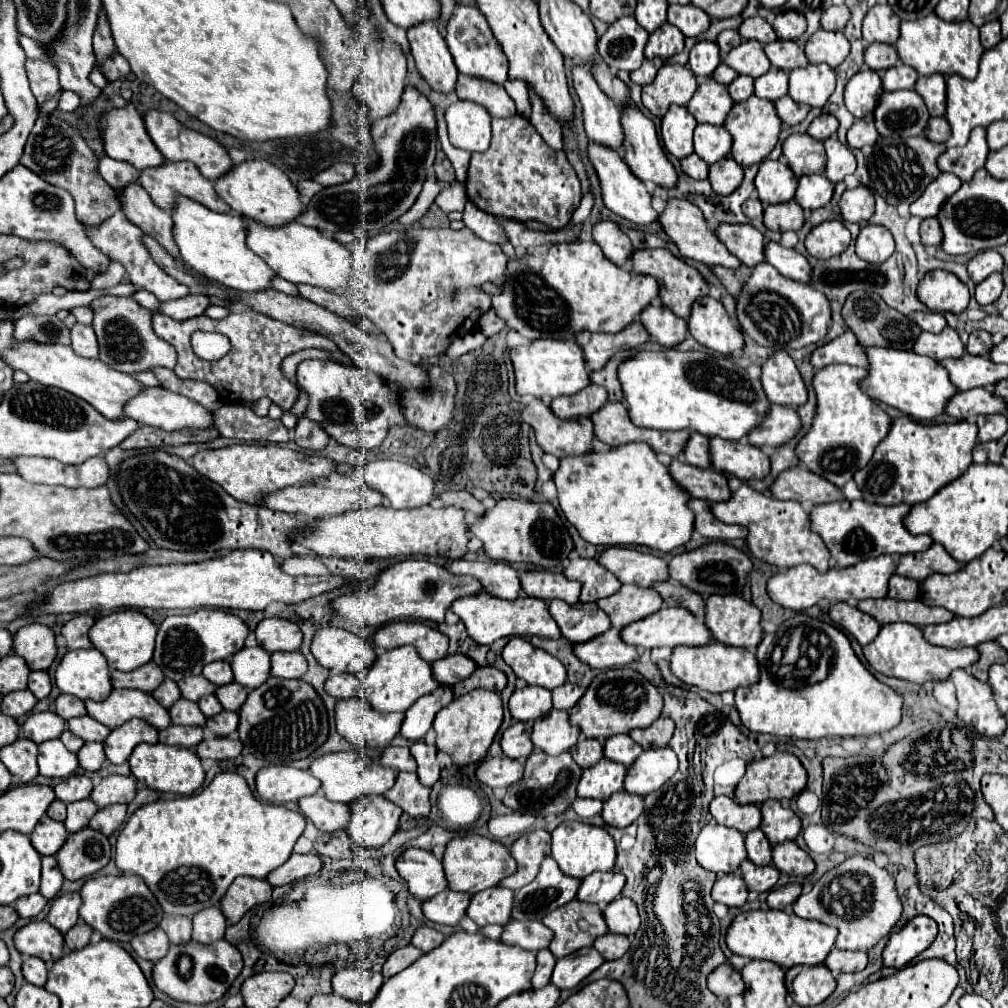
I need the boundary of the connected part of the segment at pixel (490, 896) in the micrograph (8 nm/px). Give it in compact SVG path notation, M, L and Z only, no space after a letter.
M489 887L485 891L479 891L471 899L471 907L467 909L467 915L479 925L507 925L511 921L511 907L513 907L513 891L507 887Z

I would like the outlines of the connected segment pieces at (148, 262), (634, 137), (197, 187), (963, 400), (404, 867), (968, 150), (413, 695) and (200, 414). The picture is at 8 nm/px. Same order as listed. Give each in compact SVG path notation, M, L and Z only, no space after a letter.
M117 211L113 217L105 219L99 227L87 227L87 225L85 225L85 231L87 231L87 237L91 239L91 243L95 243L97 249L101 249L109 259L115 259L115 261L119 261L119 263L125 267L127 277L129 277L135 285L139 285L141 289L151 291L153 295L157 295L157 299L161 299L161 301L171 301L171 299L179 299L179 297L189 295L189 289L187 289L183 283L175 281L171 275L167 275L167 273L153 261L151 253L147 251L145 243L143 243L143 235L145 235L145 233L143 233L139 227L135 227L133 223L129 223L127 217L125 217L121 211Z
M631 103L631 107L621 107L621 127L623 127L623 151L621 153L623 153L625 163L631 167L631 171L643 181L647 179L647 181L653 181L655 185L661 185L661 187L673 187L677 181L675 169L667 161L667 155L663 153L663 149L659 145L653 121L649 117L645 117Z
M165 161L161 163L159 167L147 167L139 173L139 185L143 185L143 189L149 193L149 197L153 199L153 203L165 211L169 211L173 207L173 193L179 193L179 195L185 195L205 207L209 207L211 211L221 211L221 213L229 213L229 207L223 199L219 199L219 195L215 193L213 189L213 183L209 179L205 179L197 167L189 161L179 161L179 163L171 163L171 161Z
M987 387L971 389L971 391L957 391L947 403L947 415L955 419L973 419L977 415L993 415L1003 413L1007 403L999 397L993 397Z
M405 849L397 859L397 871L419 901L427 901L447 889L443 865L431 851Z
M975 127L971 131L971 137L969 137L967 145L949 147L937 159L937 165L939 165L941 171L955 173L961 181L967 181L967 179L973 177L973 173L977 169L981 169L985 165L987 153L989 153L989 147L987 147L987 139L985 139L985 129Z
M411 645L389 649L377 657L362 682L364 699L377 711L407 711L419 697L433 693L439 683L433 679L431 663L427 663Z
M145 387L143 391L139 391L139 395L135 399L127 401L127 407L123 407L125 415L135 419L141 425L153 425L153 427L161 427L165 431L177 431L177 429L205 429L213 425L213 417L209 411L205 411L199 403L181 397L177 393L171 393L163 387Z

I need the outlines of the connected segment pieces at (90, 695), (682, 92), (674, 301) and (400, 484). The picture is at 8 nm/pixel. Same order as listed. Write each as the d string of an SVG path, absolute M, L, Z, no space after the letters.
M97 649L67 651L55 671L55 683L63 693L83 701L101 701L113 691L107 661Z
M665 63L653 83L643 87L643 105L655 115L663 117L671 103L687 105L697 91L695 75L681 65Z
M635 249L631 253L629 263L631 263L631 267L633 267L635 273L653 275L659 281L659 297L661 297L663 305L667 305L677 317L687 319L693 301L699 299L699 297L703 297L703 295L707 295L707 283L699 275L699 271L695 267L687 265L685 261L681 261L679 257L675 257L667 249Z
M381 459L381 461L369 461L363 469L353 469L351 471L353 479L365 479L365 483L379 491L387 505L393 509L405 509L405 507L421 507L421 505L429 505L435 501L437 489L435 483L429 475L425 475L421 469L405 463L405 461L389 461L389 459Z

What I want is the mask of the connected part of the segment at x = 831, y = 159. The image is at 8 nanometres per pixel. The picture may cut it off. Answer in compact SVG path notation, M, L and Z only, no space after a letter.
M829 137L825 139L825 151L827 151L827 167L825 167L825 177L833 183L843 181L845 175L855 171L855 155L851 153L851 149L843 143L839 143L839 139Z

